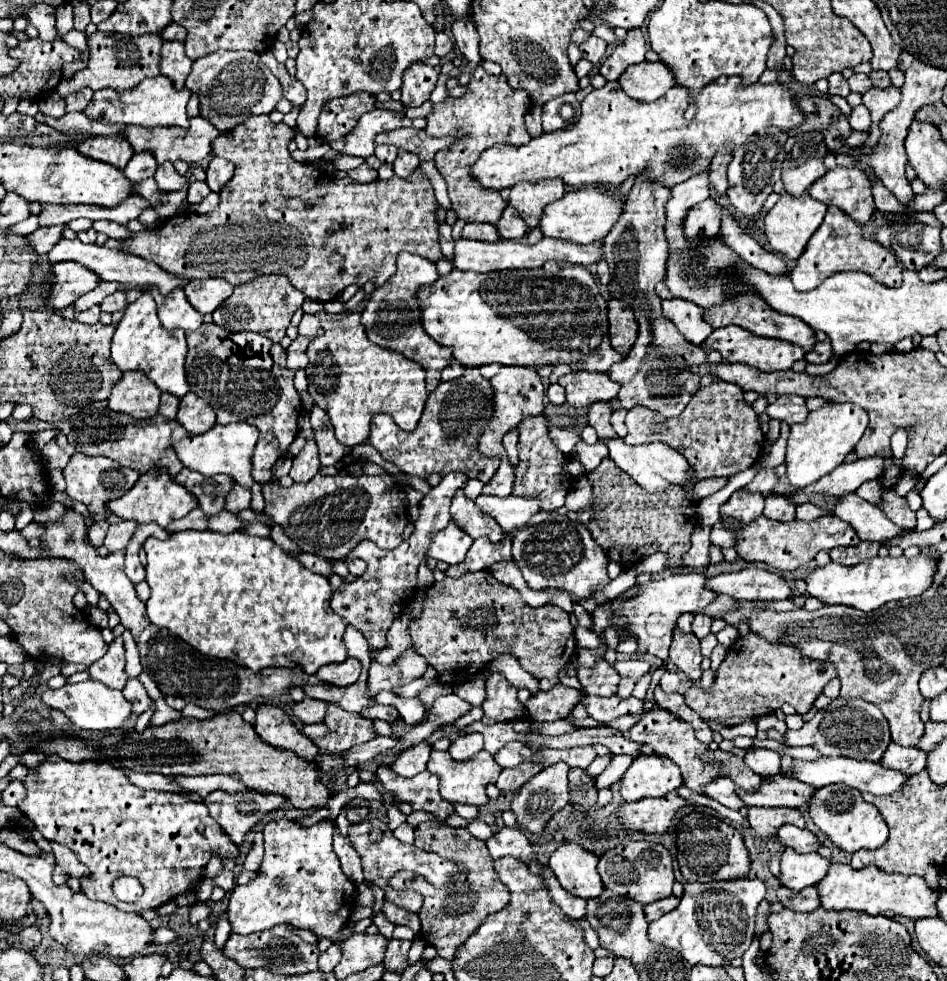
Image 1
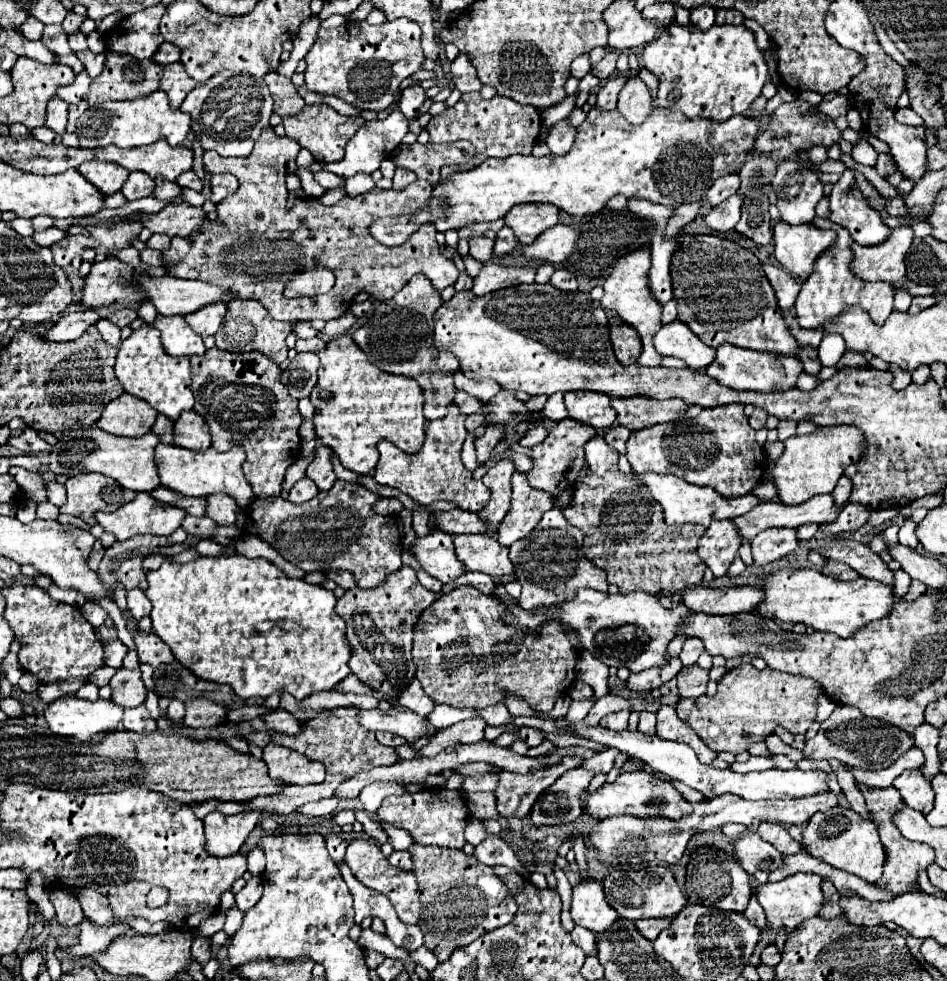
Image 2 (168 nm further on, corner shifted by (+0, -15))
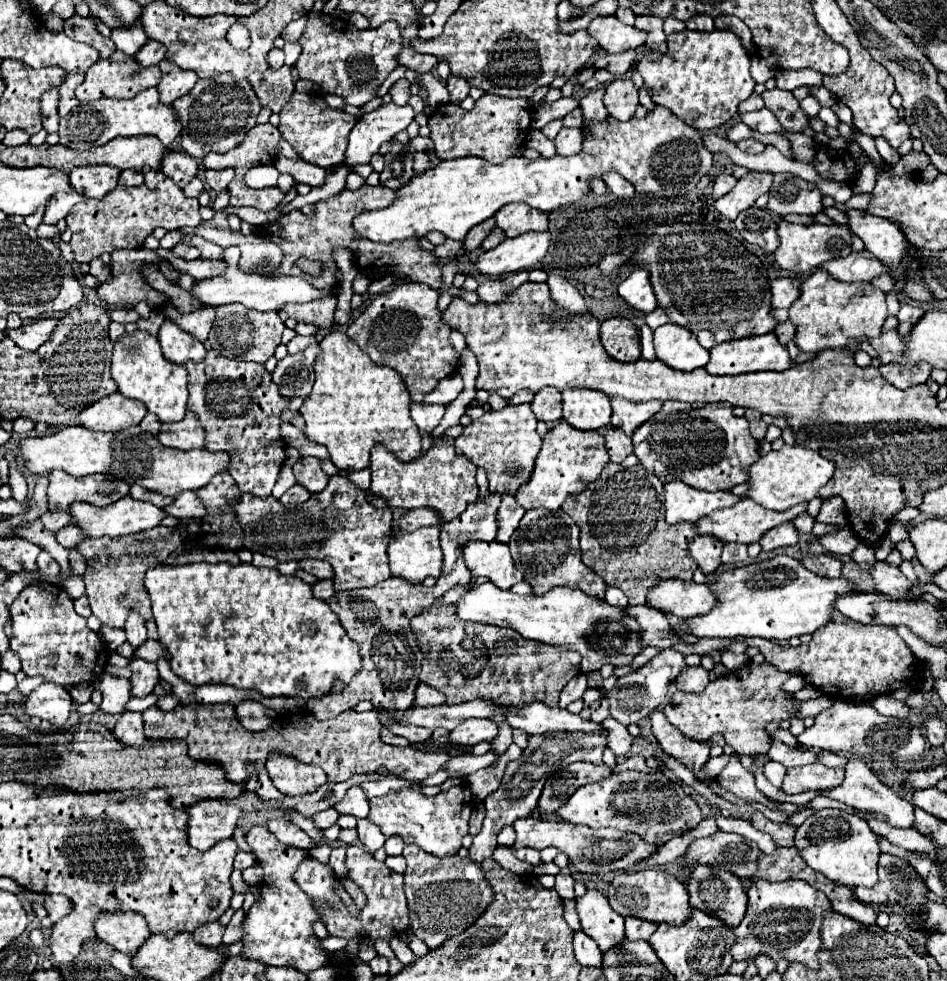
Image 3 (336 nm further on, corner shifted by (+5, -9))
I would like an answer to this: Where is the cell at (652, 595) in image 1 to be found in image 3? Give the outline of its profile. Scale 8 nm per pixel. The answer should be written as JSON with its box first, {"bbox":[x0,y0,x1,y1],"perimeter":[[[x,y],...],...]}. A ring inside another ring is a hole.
{"bbox":[457,583,643,673],"perimeter":[[[493,583],[477,585],[459,599],[457,617],[463,621],[511,627],[525,639],[573,649],[583,657],[583,673],[595,671],[605,663],[611,663],[615,667],[631,665],[635,655],[639,655],[643,649],[643,629],[635,617],[627,615],[627,607],[609,605],[597,595],[589,595],[581,589],[571,587],[553,587],[545,595],[515,595],[511,591],[499,589]]]}

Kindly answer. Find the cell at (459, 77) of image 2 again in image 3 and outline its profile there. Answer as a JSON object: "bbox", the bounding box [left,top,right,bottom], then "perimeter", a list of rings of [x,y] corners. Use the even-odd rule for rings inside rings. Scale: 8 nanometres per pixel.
{"bbox":[447,75,469,101],"perimeter":[[[449,75],[447,79],[447,89],[451,93],[451,101],[459,101],[463,97],[469,95],[469,81],[465,77],[457,77],[457,75]]]}

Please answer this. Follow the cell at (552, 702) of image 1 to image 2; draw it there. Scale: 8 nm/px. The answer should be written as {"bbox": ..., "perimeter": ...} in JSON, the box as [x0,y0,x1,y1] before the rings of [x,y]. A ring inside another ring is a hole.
{"bbox":[520,727,544,747],"perimeter":[[[522,727],[520,729],[520,739],[528,745],[528,747],[538,747],[544,739],[542,739],[542,731],[538,731],[538,729],[532,729],[532,727]]]}

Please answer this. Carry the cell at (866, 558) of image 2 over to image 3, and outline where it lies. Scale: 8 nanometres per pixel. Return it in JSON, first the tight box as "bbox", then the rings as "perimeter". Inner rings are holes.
{"bbox":[869,561,911,599],"perimeter":[[[875,561],[869,569],[875,589],[893,597],[893,599],[911,599],[907,595],[909,589],[909,581],[907,577],[899,571],[899,567],[889,565],[887,561]]]}

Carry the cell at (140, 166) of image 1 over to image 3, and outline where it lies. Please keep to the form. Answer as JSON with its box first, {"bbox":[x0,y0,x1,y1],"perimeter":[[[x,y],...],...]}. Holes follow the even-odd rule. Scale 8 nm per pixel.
{"bbox":[119,169,143,187],"perimeter":[[[125,169],[125,171],[121,171],[119,185],[123,185],[123,187],[139,187],[139,185],[143,185],[143,175],[139,171],[135,171],[135,169]]]}

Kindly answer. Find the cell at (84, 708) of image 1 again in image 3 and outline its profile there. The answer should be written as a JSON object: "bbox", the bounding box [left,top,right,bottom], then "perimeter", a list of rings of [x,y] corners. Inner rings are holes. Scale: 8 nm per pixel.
{"bbox":[25,683,71,727],"perimeter":[[[41,683],[25,699],[25,713],[45,719],[57,727],[65,727],[71,713],[71,695],[57,683]]]}

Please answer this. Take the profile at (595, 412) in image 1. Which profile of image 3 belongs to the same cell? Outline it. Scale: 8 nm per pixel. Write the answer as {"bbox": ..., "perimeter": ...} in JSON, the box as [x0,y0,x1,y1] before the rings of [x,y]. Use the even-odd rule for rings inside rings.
{"bbox":[561,461,697,605],"perimeter":[[[609,461],[603,467],[597,481],[591,481],[579,495],[569,495],[561,507],[581,529],[583,563],[591,567],[597,575],[601,575],[607,585],[619,587],[627,595],[629,605],[645,603],[647,593],[665,579],[689,581],[697,569],[697,563],[693,563],[693,557],[689,555],[689,543],[697,535],[697,525],[695,523],[667,525],[661,487],[663,487],[661,481],[655,475],[647,473],[643,465],[627,469],[623,465]]]}

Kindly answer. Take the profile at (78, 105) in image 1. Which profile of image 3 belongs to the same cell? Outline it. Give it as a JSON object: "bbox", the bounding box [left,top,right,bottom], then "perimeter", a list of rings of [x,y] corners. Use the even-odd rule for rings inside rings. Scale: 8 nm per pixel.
{"bbox":[58,98,80,117],"perimeter":[[[60,98],[58,103],[58,113],[60,117],[67,117],[70,112],[78,107],[80,102],[78,99],[74,98]]]}

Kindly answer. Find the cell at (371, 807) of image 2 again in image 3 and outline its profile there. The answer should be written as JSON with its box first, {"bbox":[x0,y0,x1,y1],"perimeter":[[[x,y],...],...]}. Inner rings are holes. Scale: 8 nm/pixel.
{"bbox":[335,787,369,819],"perimeter":[[[351,787],[347,791],[347,795],[335,805],[335,809],[339,813],[355,815],[357,819],[359,817],[367,817],[369,815],[369,799],[367,799],[367,795],[363,793],[361,787]]]}

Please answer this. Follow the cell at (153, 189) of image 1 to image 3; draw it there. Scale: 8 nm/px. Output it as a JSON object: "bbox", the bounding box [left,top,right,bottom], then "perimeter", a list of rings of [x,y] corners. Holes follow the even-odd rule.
{"bbox":[43,191,85,225],"perimeter":[[[75,191],[73,193],[57,193],[57,197],[53,197],[49,209],[45,209],[43,221],[55,225],[59,219],[67,217],[67,213],[71,211],[73,205],[77,205],[81,201],[85,201],[85,197],[79,195],[79,193],[75,193]]]}

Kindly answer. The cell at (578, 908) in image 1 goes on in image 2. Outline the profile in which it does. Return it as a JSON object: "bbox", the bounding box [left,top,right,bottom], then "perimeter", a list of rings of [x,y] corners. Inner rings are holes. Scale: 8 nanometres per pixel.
{"bbox":[570,927,598,955],"perimeter":[[[574,927],[574,931],[570,933],[572,935],[572,939],[574,939],[574,943],[586,953],[586,955],[596,955],[596,941],[598,941],[598,937],[596,935],[592,935],[592,931],[586,931],[586,929],[582,929],[582,927]]]}

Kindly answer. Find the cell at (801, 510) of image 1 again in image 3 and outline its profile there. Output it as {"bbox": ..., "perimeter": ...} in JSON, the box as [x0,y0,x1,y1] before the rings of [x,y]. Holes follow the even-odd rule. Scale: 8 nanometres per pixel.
{"bbox":[793,513,815,535],"perimeter":[[[801,513],[801,515],[799,515],[795,521],[793,521],[795,529],[797,529],[799,533],[805,533],[805,535],[809,535],[809,533],[811,533],[813,523],[815,523],[815,519],[813,519],[809,513]]]}

